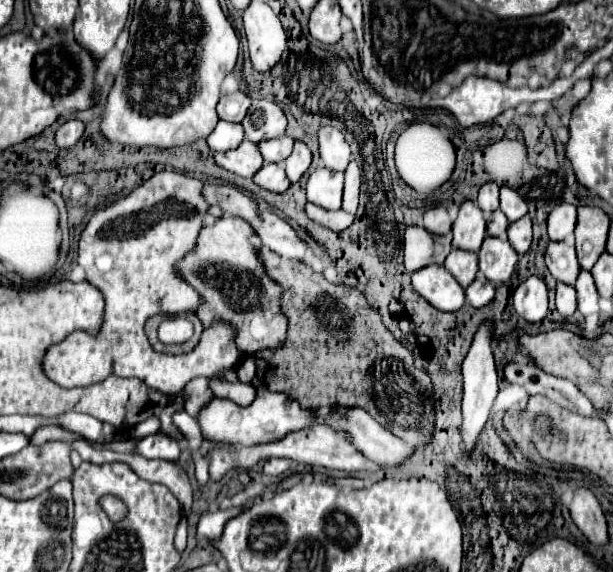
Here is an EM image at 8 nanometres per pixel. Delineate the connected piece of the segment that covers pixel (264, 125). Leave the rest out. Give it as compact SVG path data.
M254 100L246 118L242 120L246 138L252 142L272 140L284 136L286 130L286 116L282 108L268 100Z

